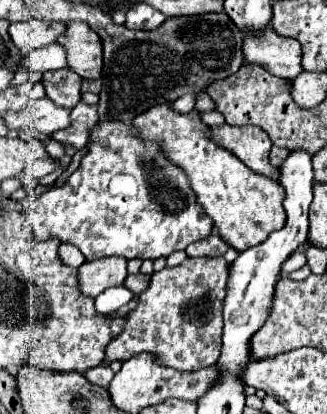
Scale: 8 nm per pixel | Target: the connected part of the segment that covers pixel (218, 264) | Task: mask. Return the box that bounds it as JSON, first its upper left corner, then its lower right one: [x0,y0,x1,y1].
[104,256,230,370]

